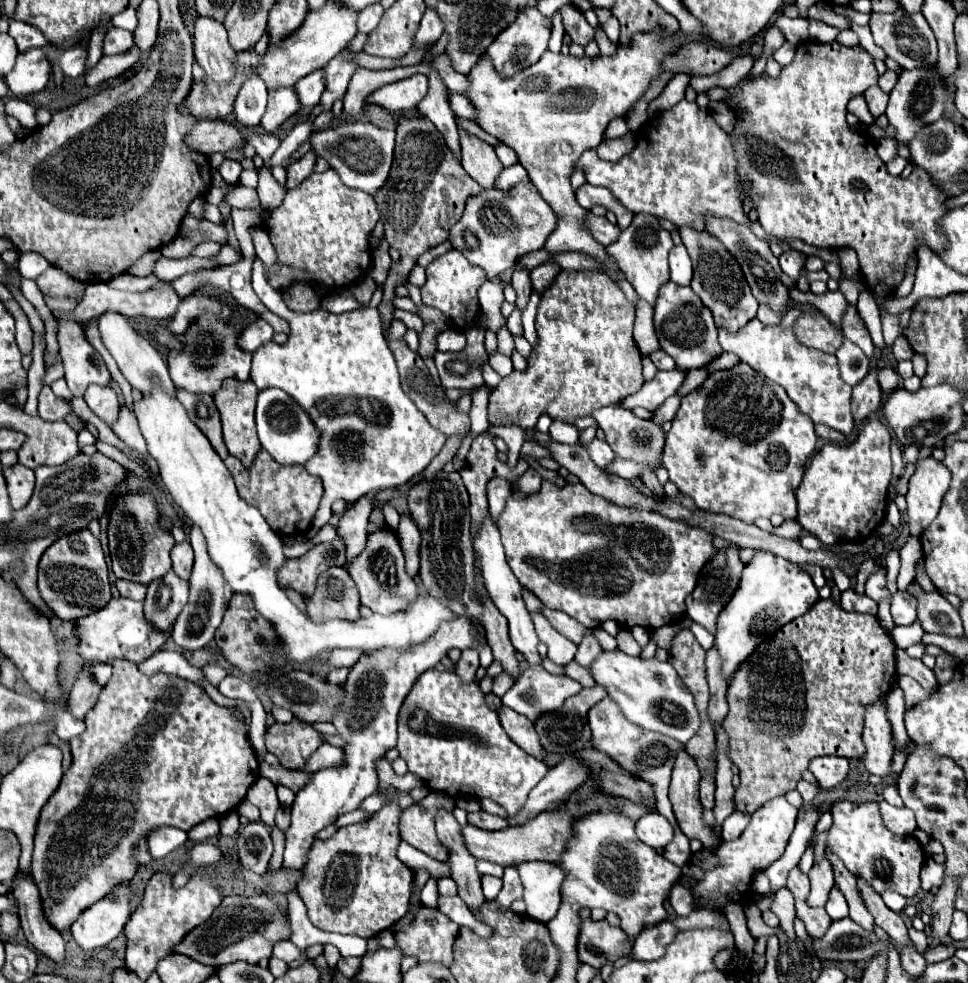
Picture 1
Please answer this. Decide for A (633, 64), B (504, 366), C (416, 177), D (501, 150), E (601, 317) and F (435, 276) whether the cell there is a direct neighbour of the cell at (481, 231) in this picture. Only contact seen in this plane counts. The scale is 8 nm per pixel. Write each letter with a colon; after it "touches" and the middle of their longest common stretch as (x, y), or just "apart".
A: touches (551, 209)
B: apart
C: touches (463, 211)
D: apart
E: apart
F: touches (471, 262)

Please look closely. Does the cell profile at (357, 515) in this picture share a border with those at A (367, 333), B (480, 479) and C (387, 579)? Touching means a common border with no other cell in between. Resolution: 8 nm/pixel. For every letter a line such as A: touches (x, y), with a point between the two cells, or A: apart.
A: touches (359, 500)
B: apart
C: touches (362, 549)

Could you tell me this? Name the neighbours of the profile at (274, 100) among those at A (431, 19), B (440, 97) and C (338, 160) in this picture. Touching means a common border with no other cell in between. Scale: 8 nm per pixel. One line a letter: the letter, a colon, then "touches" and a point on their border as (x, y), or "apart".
A: apart
B: apart
C: apart

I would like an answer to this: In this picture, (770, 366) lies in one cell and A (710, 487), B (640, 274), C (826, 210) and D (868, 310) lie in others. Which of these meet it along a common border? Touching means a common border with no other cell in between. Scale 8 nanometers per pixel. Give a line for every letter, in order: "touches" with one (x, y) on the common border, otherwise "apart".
A: touches (781, 387)
B: apart
C: apart
D: apart

